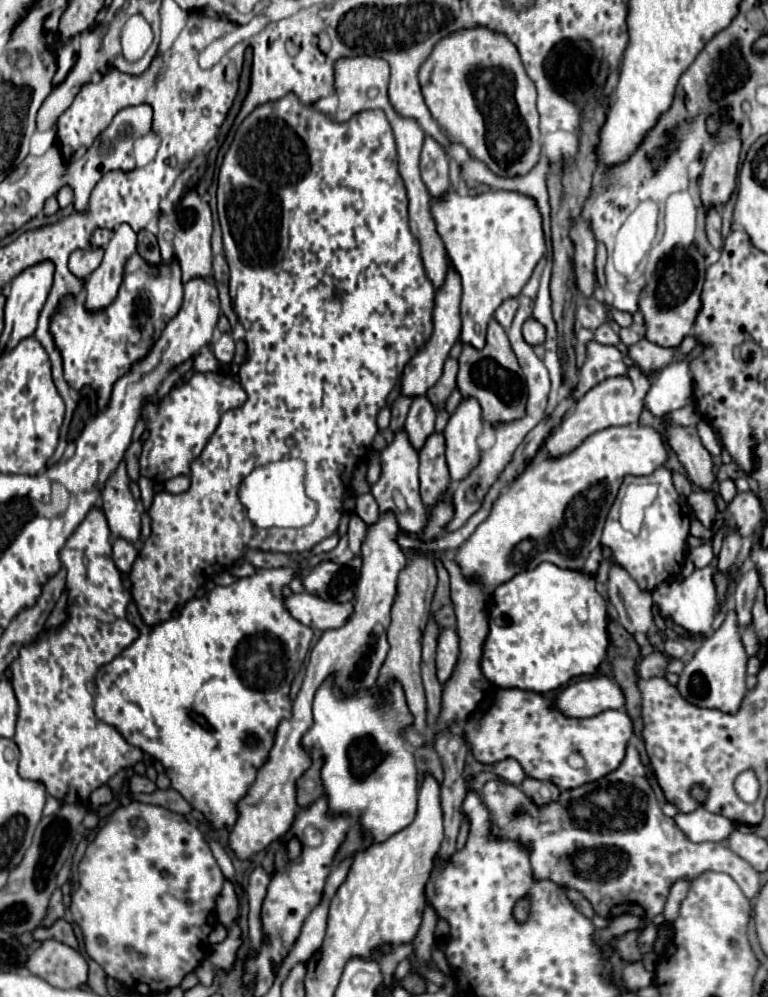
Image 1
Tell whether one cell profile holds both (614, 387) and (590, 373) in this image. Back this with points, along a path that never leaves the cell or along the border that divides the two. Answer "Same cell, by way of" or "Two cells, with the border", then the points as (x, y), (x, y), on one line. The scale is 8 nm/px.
Two cells, with the border (563, 419), (574, 411), (577, 402), (591, 388), (598, 386), (609, 378), (625, 376), (627, 369)

